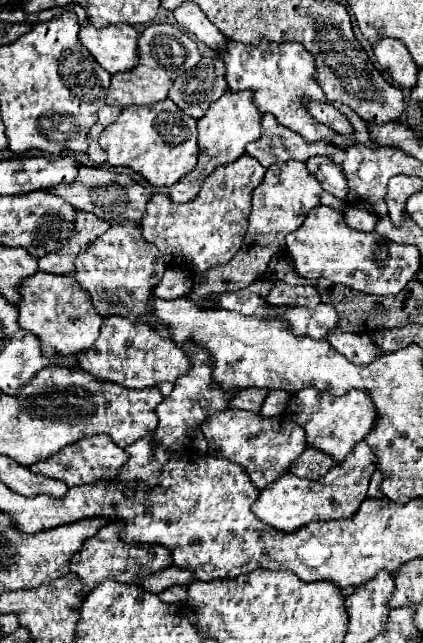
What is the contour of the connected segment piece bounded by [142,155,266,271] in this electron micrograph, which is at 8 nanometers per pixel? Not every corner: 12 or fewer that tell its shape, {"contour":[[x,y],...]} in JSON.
{"contour":[[216,167],[194,201],[154,193],[142,235],[168,265],[226,265],[266,169]]}

